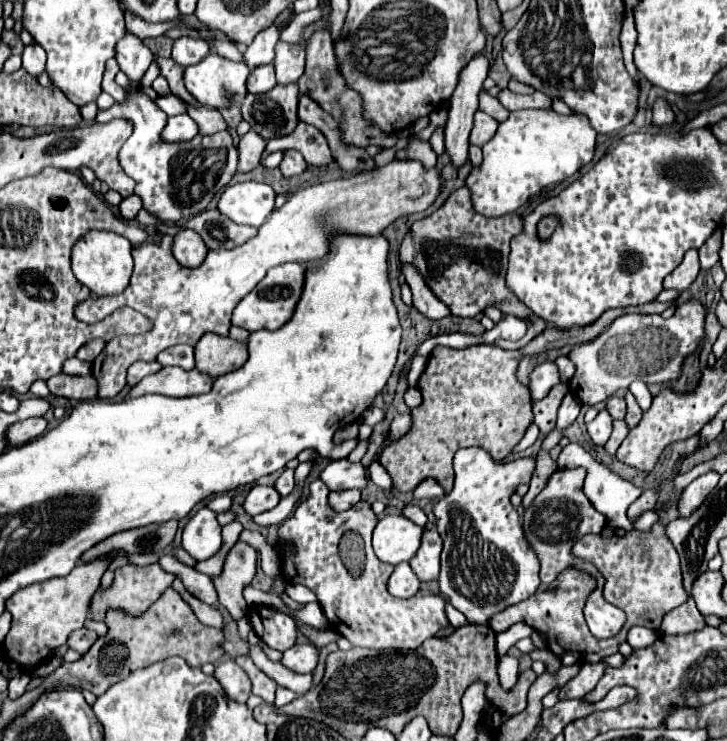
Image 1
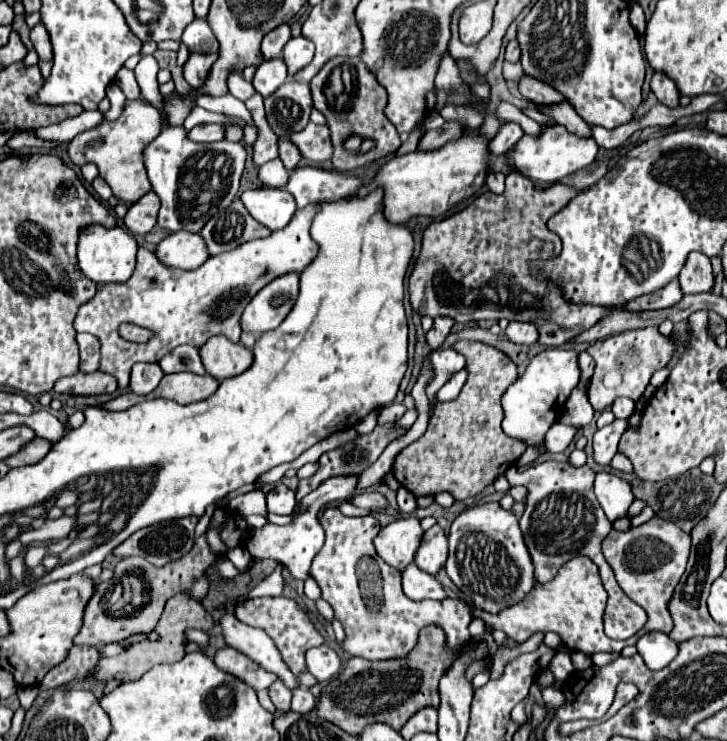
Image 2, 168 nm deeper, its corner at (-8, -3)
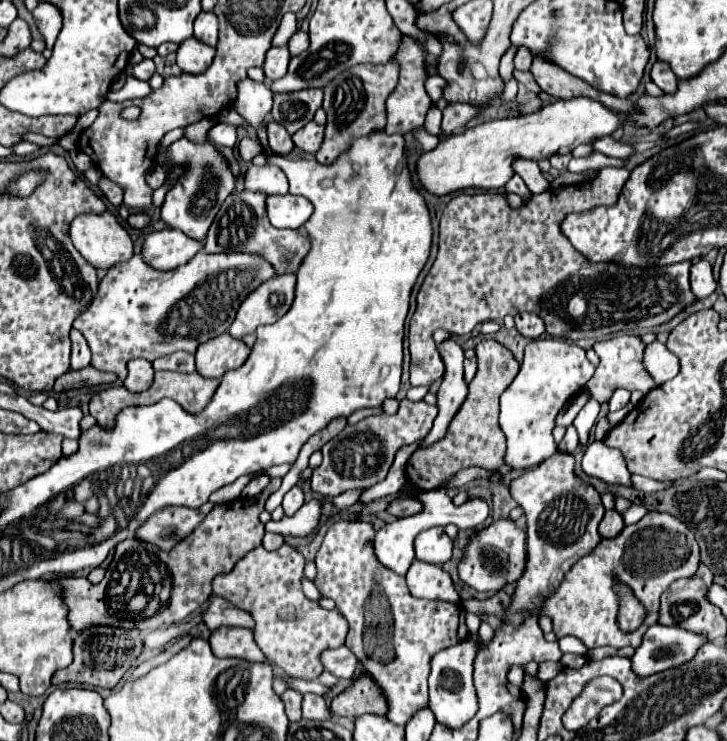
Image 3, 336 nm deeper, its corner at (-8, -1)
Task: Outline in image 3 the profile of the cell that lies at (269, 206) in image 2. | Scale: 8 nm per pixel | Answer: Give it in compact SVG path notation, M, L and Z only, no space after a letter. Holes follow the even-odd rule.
M270 195L266 199L268 219L278 229L300 229L308 217L312 215L314 207L308 199L296 195Z

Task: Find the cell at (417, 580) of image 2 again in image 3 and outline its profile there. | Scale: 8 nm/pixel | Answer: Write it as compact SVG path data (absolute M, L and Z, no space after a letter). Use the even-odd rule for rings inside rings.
M414 561L406 573L408 589L414 597L422 599L440 599L458 603L460 595L456 593L450 573L440 565L430 565L424 561Z

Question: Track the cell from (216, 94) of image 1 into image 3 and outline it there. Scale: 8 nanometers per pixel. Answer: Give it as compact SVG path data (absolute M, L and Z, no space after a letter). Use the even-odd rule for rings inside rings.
M196 37L184 39L178 45L178 67L184 73L202 73L214 59L214 49L206 43L200 43Z

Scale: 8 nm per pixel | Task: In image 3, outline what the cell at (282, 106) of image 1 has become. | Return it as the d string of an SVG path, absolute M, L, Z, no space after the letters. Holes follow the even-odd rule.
M302 89L288 95L274 95L272 117L294 135L300 127L312 121L318 107L322 107L322 89Z

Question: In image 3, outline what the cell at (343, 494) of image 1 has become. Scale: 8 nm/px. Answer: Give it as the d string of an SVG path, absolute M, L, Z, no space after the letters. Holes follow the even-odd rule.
M396 497L388 507L388 513L392 513L394 517L408 517L420 511L422 511L422 503L418 497Z

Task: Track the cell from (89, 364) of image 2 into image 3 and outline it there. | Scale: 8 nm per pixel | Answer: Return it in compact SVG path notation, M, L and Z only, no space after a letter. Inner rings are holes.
M76 329L70 331L70 339L72 339L72 359L70 359L70 367L72 369L88 367L90 365L90 349L88 349L86 339Z

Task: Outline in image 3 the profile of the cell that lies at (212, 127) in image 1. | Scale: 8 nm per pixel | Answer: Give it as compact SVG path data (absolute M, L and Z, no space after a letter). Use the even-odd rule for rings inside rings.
M250 137L240 139L238 149L240 149L240 157L242 157L244 161L252 161L256 155L260 155L260 153L262 153L260 143L258 143L258 141L254 141L254 139L250 139Z

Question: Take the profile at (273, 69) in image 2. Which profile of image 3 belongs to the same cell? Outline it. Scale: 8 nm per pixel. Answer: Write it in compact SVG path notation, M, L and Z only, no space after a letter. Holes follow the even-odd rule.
M270 47L266 53L266 63L264 63L264 73L268 81L276 81L286 75L290 61L288 47Z

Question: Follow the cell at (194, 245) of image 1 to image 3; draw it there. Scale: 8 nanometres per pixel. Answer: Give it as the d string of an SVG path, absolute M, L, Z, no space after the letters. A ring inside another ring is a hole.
M176 229L154 231L144 239L142 259L154 269L176 269L178 265L188 263L202 249L200 241L186 237Z

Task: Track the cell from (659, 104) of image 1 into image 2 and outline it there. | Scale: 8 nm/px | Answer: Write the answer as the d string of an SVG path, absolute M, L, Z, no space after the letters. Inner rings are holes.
M654 73L652 91L658 97L658 101L664 103L666 107L678 107L680 93L676 89L676 83L672 79L668 79L664 73Z

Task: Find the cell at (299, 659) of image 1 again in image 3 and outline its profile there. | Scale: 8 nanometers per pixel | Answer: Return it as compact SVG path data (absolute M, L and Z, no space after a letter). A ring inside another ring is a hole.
M338 647L338 649L328 649L322 653L322 663L324 669L334 673L336 677L342 679L352 679L356 665L358 665L358 657L348 649L348 647Z

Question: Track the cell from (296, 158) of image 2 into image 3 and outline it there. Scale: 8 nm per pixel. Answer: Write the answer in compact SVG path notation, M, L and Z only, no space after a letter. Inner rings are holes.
M272 117L266 123L266 131L268 131L268 145L274 153L286 155L286 153L292 151L294 143L292 143L290 133L284 127L280 127L280 123L276 123Z

